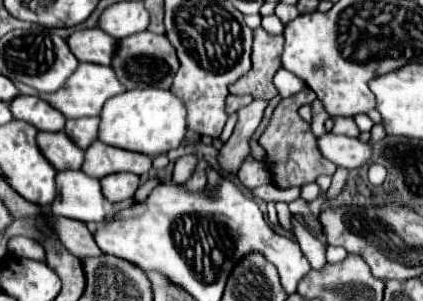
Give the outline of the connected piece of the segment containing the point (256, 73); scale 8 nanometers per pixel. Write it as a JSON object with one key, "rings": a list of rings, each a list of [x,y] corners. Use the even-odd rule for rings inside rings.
{"rings":[[[263,28],[253,32],[251,70],[229,86],[231,94],[251,94],[253,98],[271,100],[277,96],[273,76],[281,68],[283,36],[271,36]]]}

